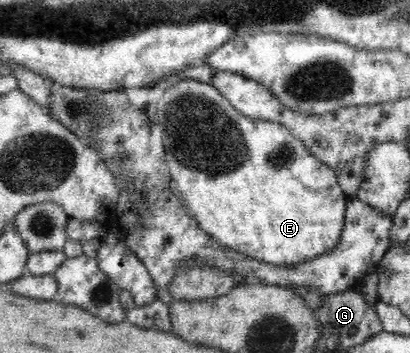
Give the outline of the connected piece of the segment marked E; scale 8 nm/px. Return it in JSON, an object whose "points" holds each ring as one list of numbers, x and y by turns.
{"points":[[178,80,166,89,163,97,155,108,155,121,164,125,163,145,165,147,166,163,170,170,172,188,180,195,186,209,196,218,200,229,203,229,218,244,236,250,258,261,272,265,295,266,315,260,323,253,336,247,345,225,347,196,339,185,340,178,329,166,316,160,309,149,290,130,271,121,256,120,246,117,234,109,234,106,213,86,196,80]]}

